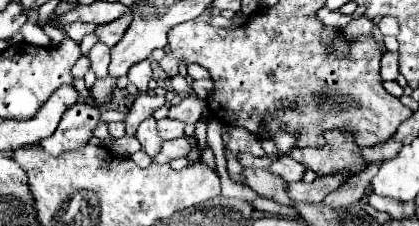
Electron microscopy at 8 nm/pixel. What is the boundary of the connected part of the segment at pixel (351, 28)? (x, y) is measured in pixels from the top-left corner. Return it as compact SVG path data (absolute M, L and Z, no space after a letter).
M359 17L359 19L353 19L347 27L343 27L345 31L345 39L347 41L357 41L359 37L365 37L365 35L371 35L373 33L373 21L367 19L367 17Z

